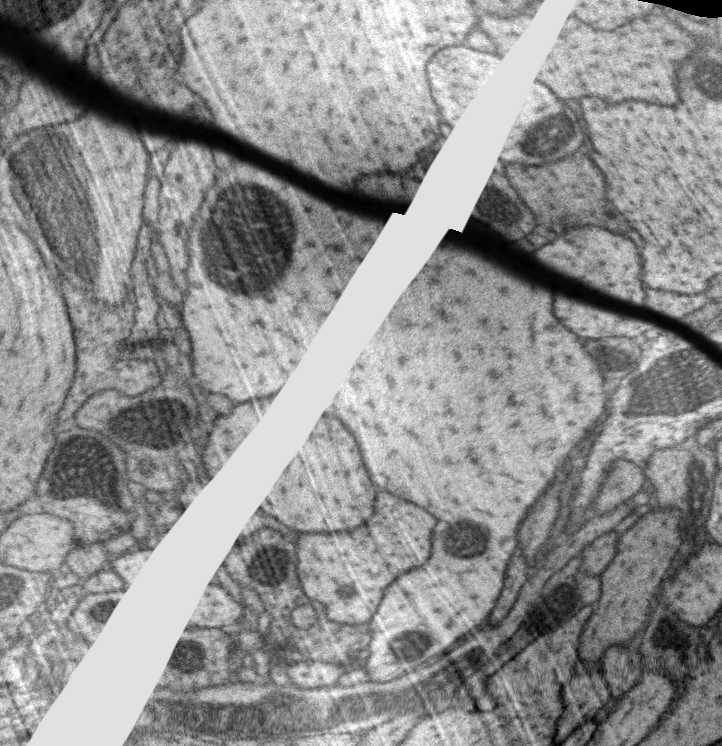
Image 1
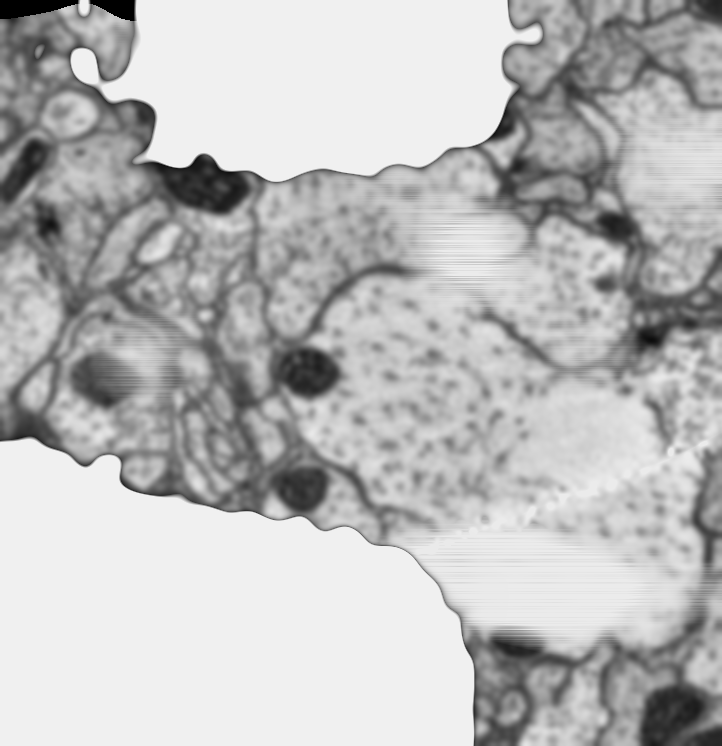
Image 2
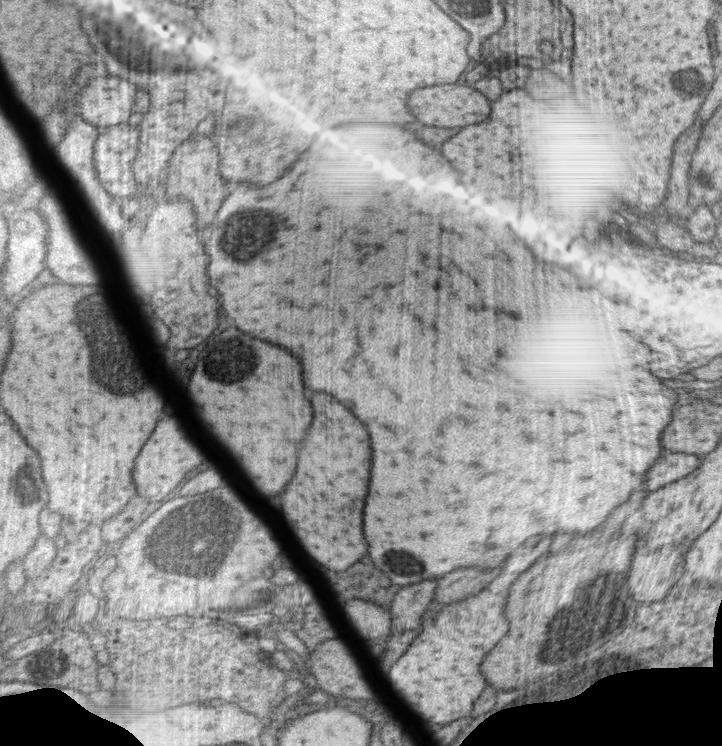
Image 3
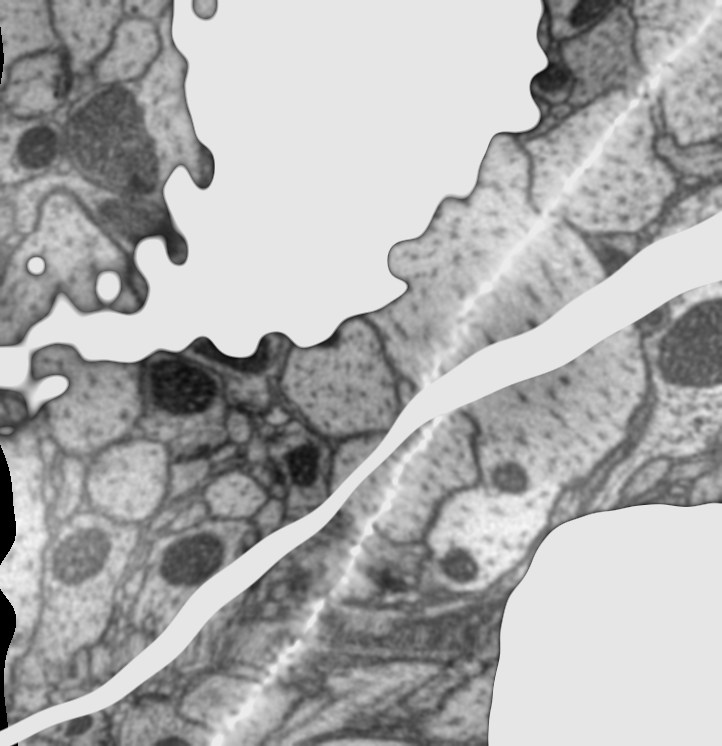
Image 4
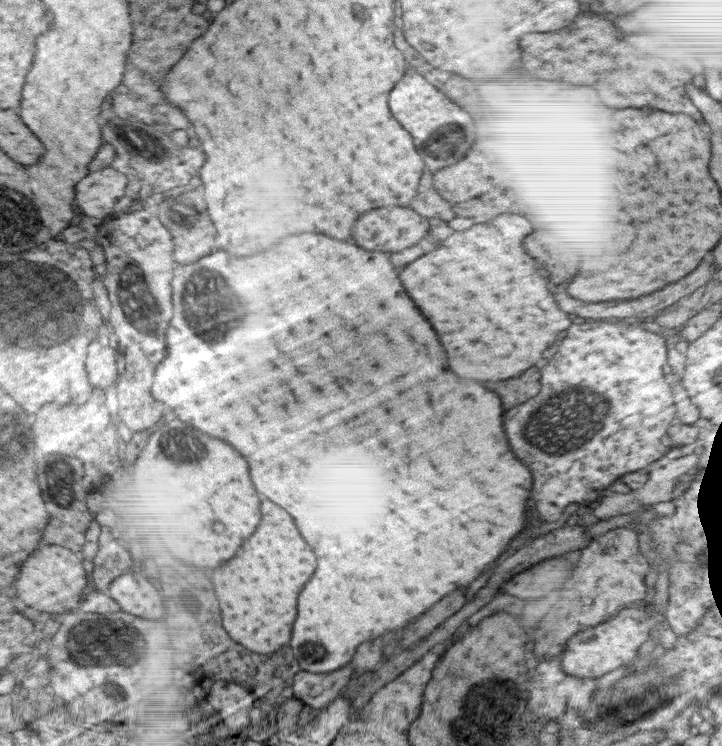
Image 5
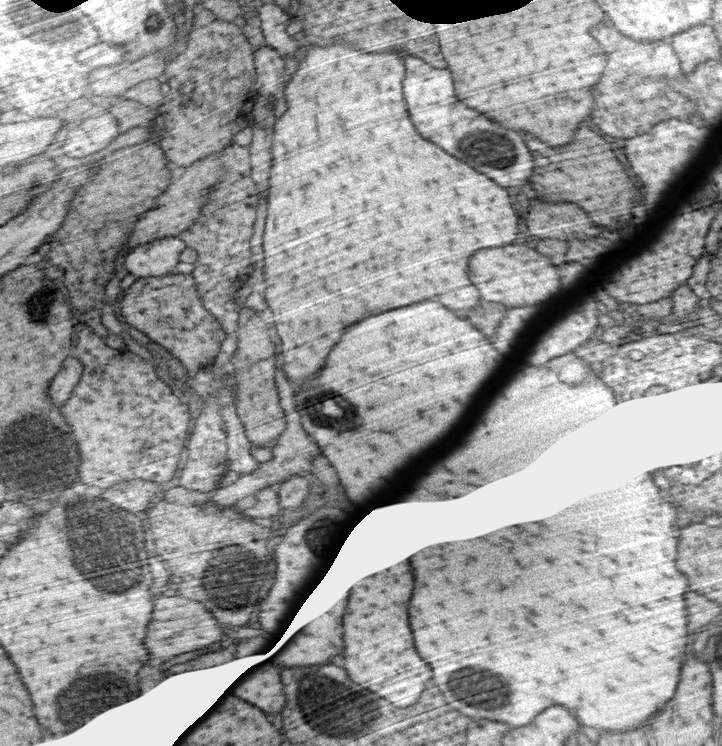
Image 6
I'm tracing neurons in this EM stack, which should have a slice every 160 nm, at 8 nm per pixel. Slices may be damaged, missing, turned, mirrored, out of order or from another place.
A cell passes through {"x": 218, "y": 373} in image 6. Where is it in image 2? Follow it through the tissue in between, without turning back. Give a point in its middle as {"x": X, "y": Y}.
{"x": 194, "y": 364}

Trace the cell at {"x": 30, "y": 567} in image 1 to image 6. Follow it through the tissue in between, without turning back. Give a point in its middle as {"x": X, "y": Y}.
{"x": 184, "y": 625}

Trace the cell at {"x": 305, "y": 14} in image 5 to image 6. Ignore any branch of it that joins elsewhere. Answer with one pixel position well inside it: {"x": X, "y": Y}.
{"x": 362, "y": 212}

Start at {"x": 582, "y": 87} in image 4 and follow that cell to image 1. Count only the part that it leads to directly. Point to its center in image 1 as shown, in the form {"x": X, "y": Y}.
{"x": 576, "y": 191}

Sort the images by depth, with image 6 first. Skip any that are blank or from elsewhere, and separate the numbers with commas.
6, 2, 3, 5, 4, 1

